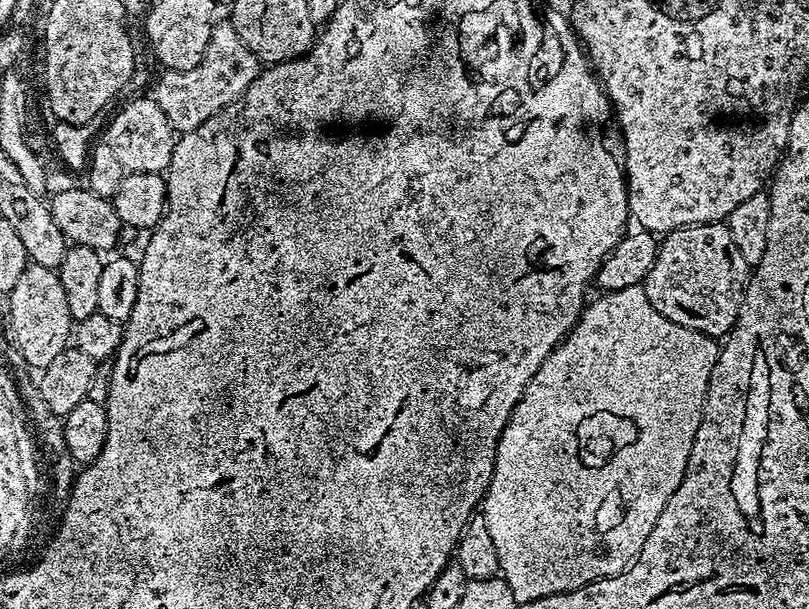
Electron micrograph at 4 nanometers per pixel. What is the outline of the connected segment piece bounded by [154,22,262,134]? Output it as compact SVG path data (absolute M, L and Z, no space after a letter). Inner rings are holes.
M231 22L213 23L210 42L206 42L206 50L202 54L202 62L194 66L194 70L161 71L161 76L155 77L156 93L154 99L162 106L162 114L170 122L177 134L192 132L202 122L206 122L214 114L218 114L226 106L240 99L242 94L258 78L262 71L260 59L238 38L238 30L234 30Z

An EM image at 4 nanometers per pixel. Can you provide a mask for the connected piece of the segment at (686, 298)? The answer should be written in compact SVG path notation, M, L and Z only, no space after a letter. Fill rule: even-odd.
M727 223L691 224L675 228L659 241L656 261L645 274L642 287L650 306L675 324L720 338L736 324L749 276L742 253L734 246L734 238L730 238Z

